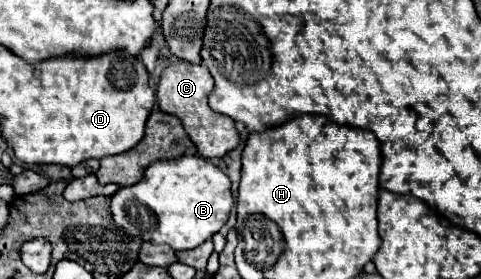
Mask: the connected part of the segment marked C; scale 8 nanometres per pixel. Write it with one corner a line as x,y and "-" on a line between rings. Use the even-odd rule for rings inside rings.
176,61
168,65
160,77
156,99
160,105
160,111
176,115
192,143
196,145
198,153
204,159
212,157
224,157
228,151
232,151
238,143
238,131
234,127
234,121
222,113
216,113
208,107
208,93
214,89
214,81
210,79
210,73
206,71
206,65
192,65
186,61

